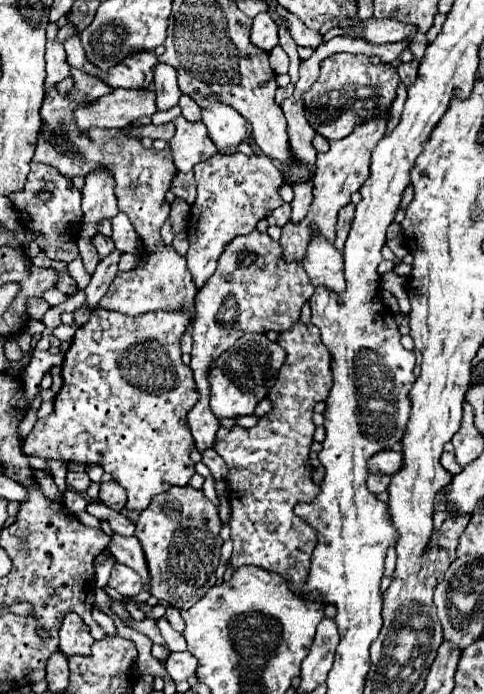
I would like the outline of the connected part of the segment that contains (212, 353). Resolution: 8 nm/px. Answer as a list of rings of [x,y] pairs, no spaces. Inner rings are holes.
[[[254,229],[247,235],[239,235],[233,241],[229,241],[229,245],[225,247],[225,253],[221,253],[221,257],[219,257],[219,265],[217,265],[213,277],[209,277],[209,281],[195,295],[197,315],[195,315],[193,333],[191,333],[193,335],[193,351],[191,351],[189,367],[193,369],[193,381],[197,385],[199,401],[187,413],[187,423],[189,423],[189,429],[193,433],[193,439],[195,439],[199,451],[213,445],[215,433],[219,429],[219,419],[215,417],[215,413],[211,413],[211,407],[209,407],[209,385],[211,385],[209,371],[211,371],[211,365],[215,363],[215,359],[225,349],[233,347],[233,343],[245,333],[267,333],[271,329],[281,333],[283,329],[289,329],[299,319],[301,307],[313,295],[313,291],[315,291],[315,287],[309,283],[309,277],[307,277],[301,261],[293,261],[293,263],[283,261],[279,243],[273,241],[267,233],[259,233],[257,229]]]

